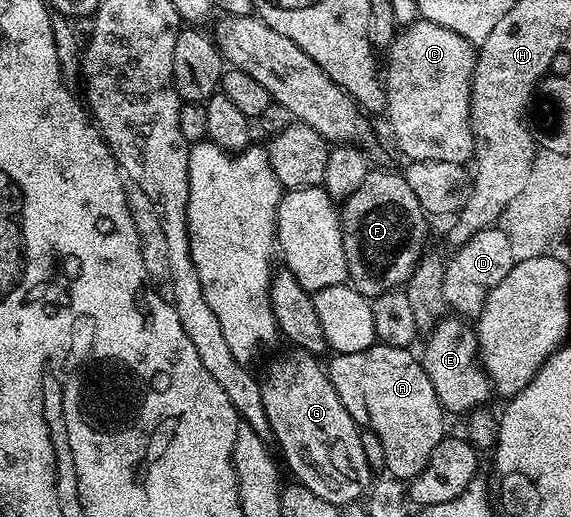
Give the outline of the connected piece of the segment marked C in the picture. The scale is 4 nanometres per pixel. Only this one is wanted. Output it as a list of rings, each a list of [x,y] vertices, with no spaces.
[[[417,19],[397,32],[386,54],[388,70],[382,73],[386,118],[407,160],[471,162],[475,147],[471,129],[472,76],[477,54],[474,45],[448,27]]]

